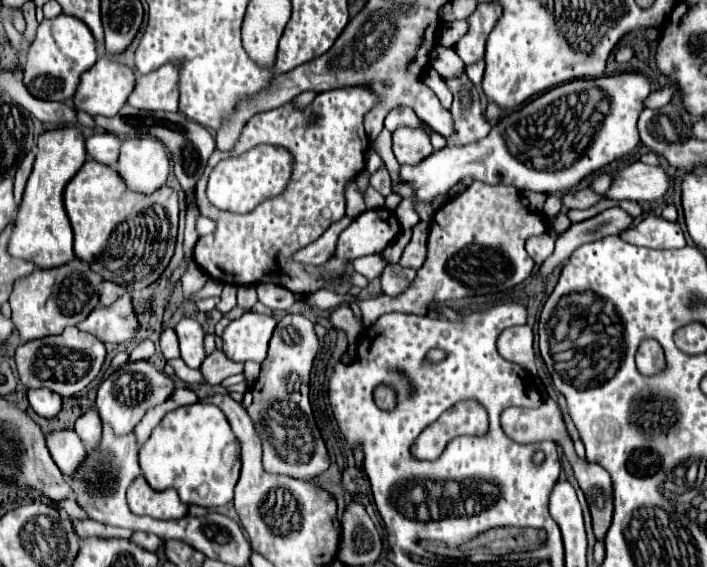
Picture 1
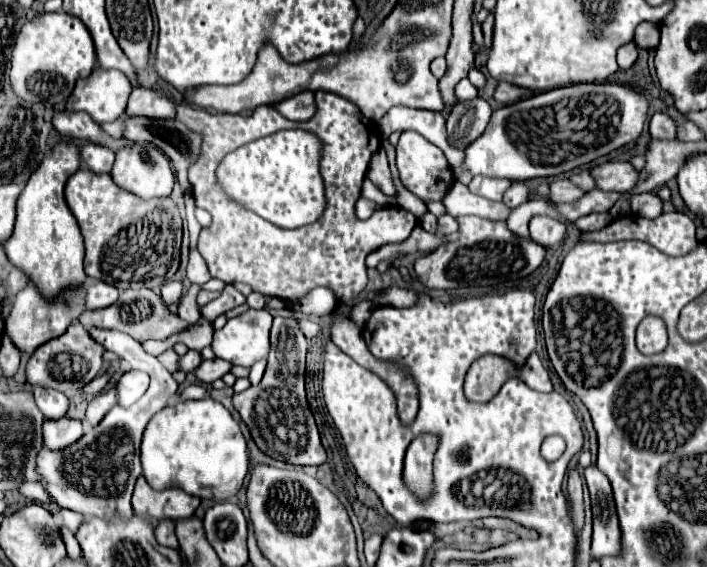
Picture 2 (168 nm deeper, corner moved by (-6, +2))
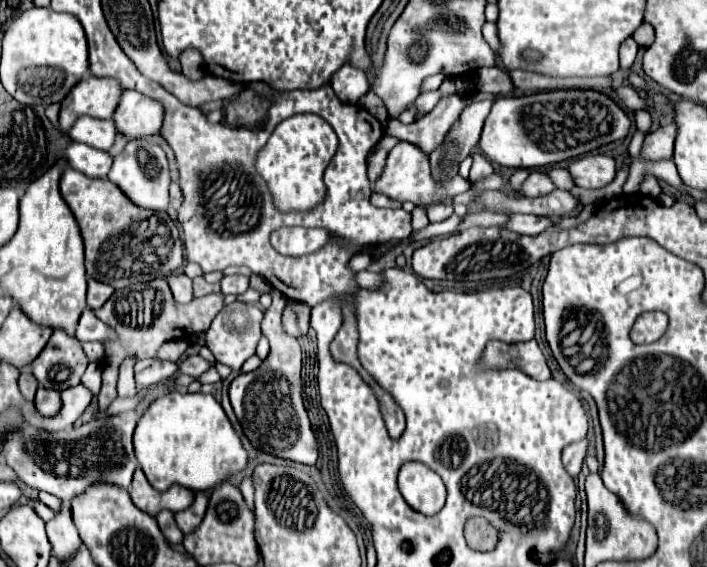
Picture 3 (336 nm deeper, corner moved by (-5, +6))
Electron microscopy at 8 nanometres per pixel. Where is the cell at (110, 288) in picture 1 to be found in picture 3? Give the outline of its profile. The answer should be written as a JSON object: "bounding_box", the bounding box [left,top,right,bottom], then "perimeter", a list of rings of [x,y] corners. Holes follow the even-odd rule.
{"bounding_box":[87,279,113,309],"perimeter":[[[89,279],[89,289],[87,289],[87,305],[91,309],[97,309],[101,307],[111,295],[113,295],[113,287],[111,285],[105,285],[105,283],[99,283],[95,279]]]}

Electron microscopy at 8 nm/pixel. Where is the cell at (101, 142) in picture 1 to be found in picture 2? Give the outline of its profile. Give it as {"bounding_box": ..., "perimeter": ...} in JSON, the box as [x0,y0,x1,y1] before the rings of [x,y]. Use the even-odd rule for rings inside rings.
{"bounding_box":[80,143,114,173],"perimeter":[[[86,143],[80,147],[80,159],[94,173],[110,173],[110,169],[114,165],[114,153],[106,147],[94,145],[94,143]]]}

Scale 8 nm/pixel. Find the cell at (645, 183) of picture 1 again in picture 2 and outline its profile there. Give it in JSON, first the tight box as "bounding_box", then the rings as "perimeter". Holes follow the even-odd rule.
{"bounding_box":[590,161,638,193],"perimeter":[[[608,161],[608,163],[596,165],[590,169],[590,173],[596,181],[596,187],[602,191],[624,193],[624,191],[630,191],[638,181],[638,171],[624,161],[616,161],[616,163]]]}

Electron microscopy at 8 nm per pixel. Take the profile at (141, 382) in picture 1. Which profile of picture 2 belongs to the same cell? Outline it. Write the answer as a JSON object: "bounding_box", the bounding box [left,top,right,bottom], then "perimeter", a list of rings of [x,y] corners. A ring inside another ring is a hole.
{"bounding_box":[118,371,150,407],"perimeter":[[[130,371],[124,373],[118,381],[118,395],[120,395],[120,405],[122,407],[130,407],[132,403],[136,403],[148,389],[150,377],[142,371]]]}

